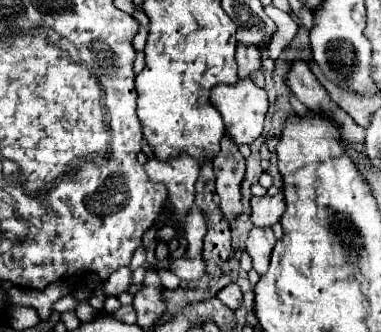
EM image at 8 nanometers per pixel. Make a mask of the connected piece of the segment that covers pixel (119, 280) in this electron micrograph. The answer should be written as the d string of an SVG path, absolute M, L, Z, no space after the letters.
M119 268L111 278L107 278L103 282L103 292L107 296L119 296L121 292L125 292L129 288L129 282L131 282L131 270Z

